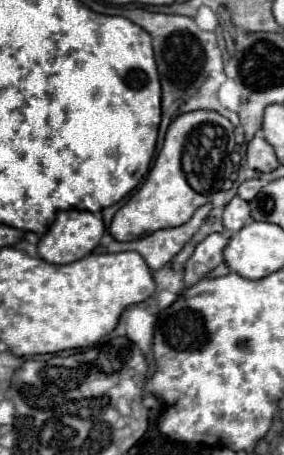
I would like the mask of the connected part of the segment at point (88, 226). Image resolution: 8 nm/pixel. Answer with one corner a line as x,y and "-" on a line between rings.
57,212
49,232
39,240
39,256
51,264
71,264
91,254
105,232
103,220
93,212

